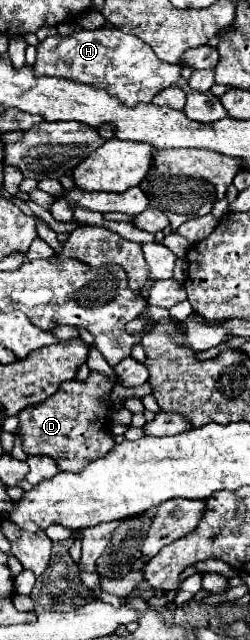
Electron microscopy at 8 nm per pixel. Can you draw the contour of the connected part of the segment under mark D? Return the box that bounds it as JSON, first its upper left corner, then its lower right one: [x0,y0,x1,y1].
[19,371,115,471]

